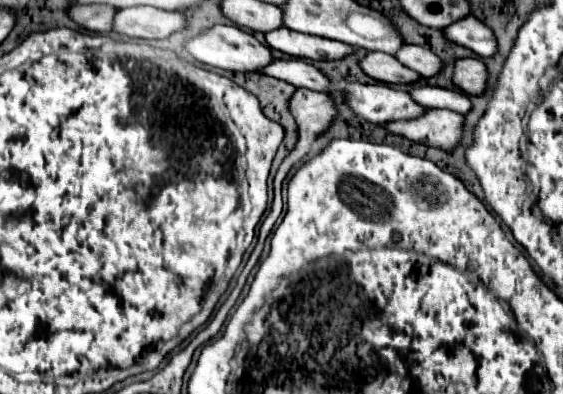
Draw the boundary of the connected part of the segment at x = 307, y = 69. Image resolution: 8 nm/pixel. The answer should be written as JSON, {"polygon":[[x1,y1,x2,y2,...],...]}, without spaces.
{"polygon":[[275,59,261,69,263,75,287,81,295,87,307,87,313,91,325,91,329,87,327,77,313,65,301,59]]}

